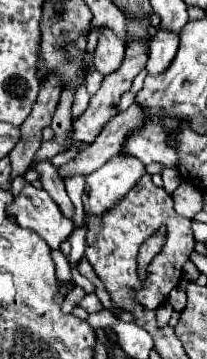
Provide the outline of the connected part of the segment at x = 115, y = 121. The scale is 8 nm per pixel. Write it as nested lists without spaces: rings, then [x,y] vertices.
[[[133,103],[127,111],[121,111],[111,121],[107,121],[107,125],[97,135],[97,139],[93,141],[93,145],[89,149],[81,151],[73,161],[61,165],[59,175],[61,177],[69,177],[69,175],[77,175],[77,173],[89,175],[89,173],[97,171],[113,155],[117,155],[123,149],[125,137],[129,137],[129,133],[133,133],[133,129],[137,129],[137,125],[145,125],[145,109],[141,109],[141,105],[137,105],[137,103]]]

